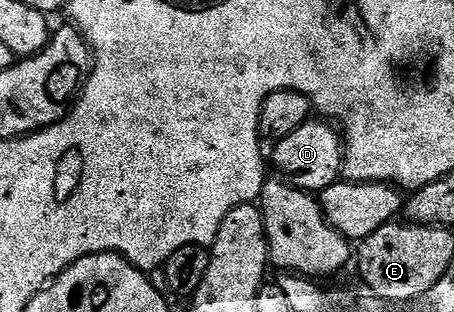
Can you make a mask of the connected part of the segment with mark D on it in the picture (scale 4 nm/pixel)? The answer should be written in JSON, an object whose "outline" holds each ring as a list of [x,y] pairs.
{"outline":[[[323,119],[306,121],[293,135],[274,142],[269,161],[275,164],[280,178],[295,189],[304,189],[306,193],[318,195],[325,187],[340,180],[343,171],[343,139],[340,130],[334,124]]]}

